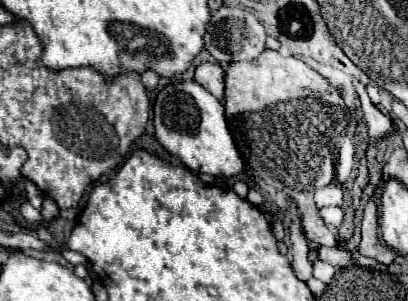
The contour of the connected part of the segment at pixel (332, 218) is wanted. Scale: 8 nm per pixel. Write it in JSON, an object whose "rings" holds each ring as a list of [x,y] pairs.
{"rings":[[[321,207],[319,213],[325,219],[325,223],[329,223],[333,227],[341,227],[341,223],[343,223],[343,209],[341,207]]]}

